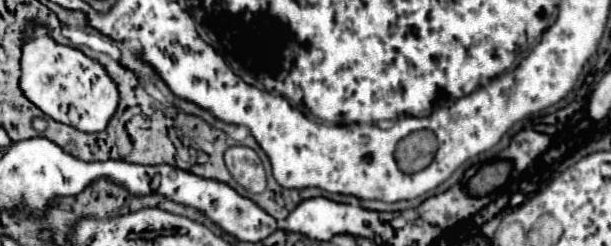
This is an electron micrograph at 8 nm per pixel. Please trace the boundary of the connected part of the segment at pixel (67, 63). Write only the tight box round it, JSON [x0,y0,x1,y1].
[20,24,118,132]

